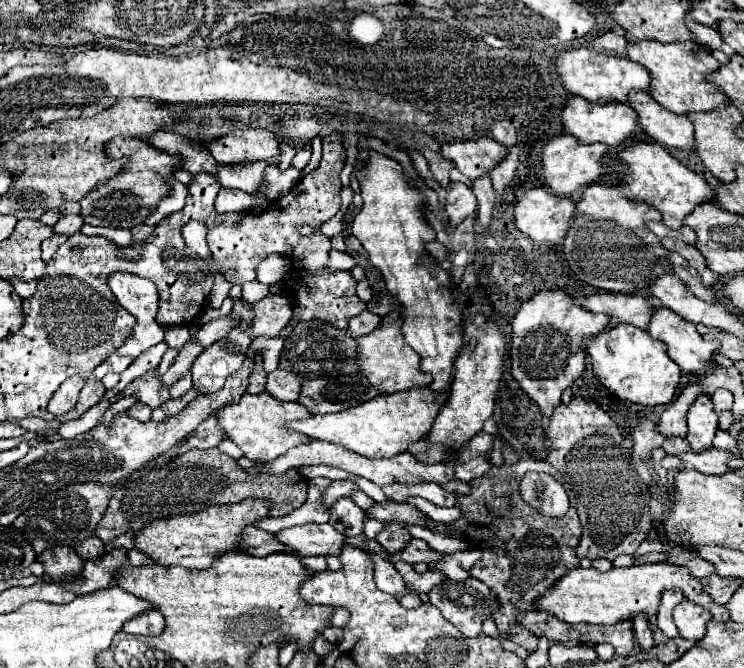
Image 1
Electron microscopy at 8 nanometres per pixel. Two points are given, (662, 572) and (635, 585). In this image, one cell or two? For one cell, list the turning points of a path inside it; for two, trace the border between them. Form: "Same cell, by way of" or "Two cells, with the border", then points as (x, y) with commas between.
Same cell, by way of (645, 574)

